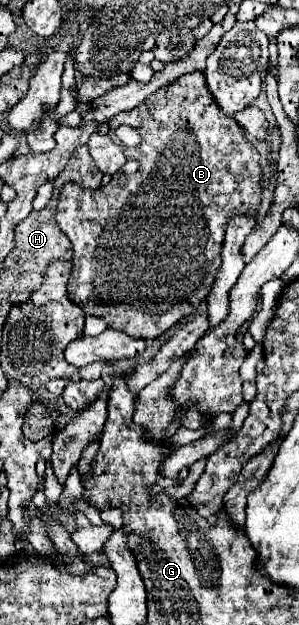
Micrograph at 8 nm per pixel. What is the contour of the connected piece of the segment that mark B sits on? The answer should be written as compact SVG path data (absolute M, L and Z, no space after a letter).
M203 72L185 74L177 82L157 90L141 106L113 116L109 120L109 138L115 144L121 144L121 140L115 136L115 128L121 126L121 124L133 126L141 134L141 144L139 146L135 146L135 148L123 146L125 156L139 162L139 170L135 174L113 176L109 186L101 186L99 190L89 190L89 188L83 188L79 184L65 184L63 190L61 190L61 196L59 196L59 206L57 206L55 218L57 218L59 228L73 242L73 258L71 258L73 274L69 278L69 296L71 296L71 300L77 302L83 308L85 314L99 316L107 326L115 326L115 330L121 330L121 332L127 332L133 338L143 338L145 340L145 338L157 338L165 330L173 328L175 324L179 324L181 320L185 320L185 318L189 318L193 314L197 314L203 308L205 298L207 298L207 294L209 294L209 290L213 286L215 274L217 274L217 270L221 266L221 246L223 246L223 238L225 238L225 226L235 214L247 214L249 210L257 210L259 208L259 204L261 204L259 180L261 180L263 170L259 166L259 154L251 146L251 142L245 138L241 126L237 122L233 122L233 118L225 116L221 112L221 108L217 106L217 102L213 100L213 96L209 94Z

